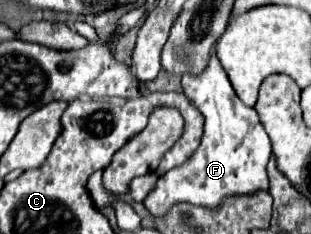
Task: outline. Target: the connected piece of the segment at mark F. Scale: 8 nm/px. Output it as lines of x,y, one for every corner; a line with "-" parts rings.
216,46
210,50
210,62
200,74
182,76
184,94
196,104
204,116
204,136
198,150
182,166
172,168
160,176
156,188
146,196
144,206
152,216
166,216
174,204
188,202
204,208
220,208
228,196
248,196
256,192
268,192
270,182
266,164
272,148
266,130
260,126
258,112
242,104
236,96
220,60
216,58

